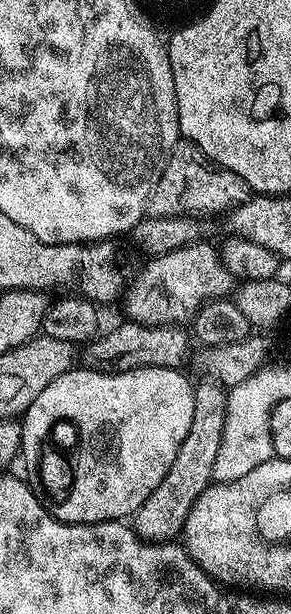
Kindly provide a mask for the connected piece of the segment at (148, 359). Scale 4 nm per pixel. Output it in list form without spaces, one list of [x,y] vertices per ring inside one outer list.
[[[125,321],[110,332],[99,334],[89,346],[90,355],[95,359],[99,368],[110,373],[120,371],[135,371],[141,367],[172,367],[185,368],[186,358],[190,355],[192,339],[186,335],[181,326],[175,325],[144,325],[133,321]]]

